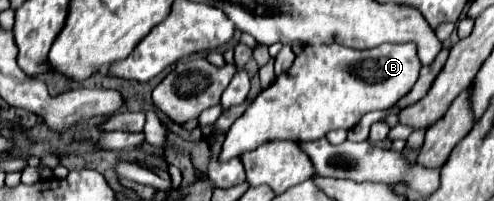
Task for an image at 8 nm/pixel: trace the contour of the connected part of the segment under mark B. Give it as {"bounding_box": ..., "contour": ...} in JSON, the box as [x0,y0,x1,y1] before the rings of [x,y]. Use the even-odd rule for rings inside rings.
{"bounding_box":[221,43,421,161],"contour":[[[413,43],[405,45],[379,45],[373,49],[351,49],[343,45],[315,45],[315,47],[303,47],[303,51],[295,57],[293,65],[283,71],[265,91],[259,93],[259,97],[253,101],[253,105],[231,125],[227,131],[221,161],[229,161],[231,157],[239,157],[247,151],[253,151],[255,147],[273,141],[273,139],[293,139],[293,141],[315,141],[325,137],[331,129],[345,129],[349,131],[359,123],[359,119],[369,111],[389,109],[393,107],[401,97],[405,97],[411,87],[415,85],[419,77],[421,61],[417,57],[417,47]]]}

